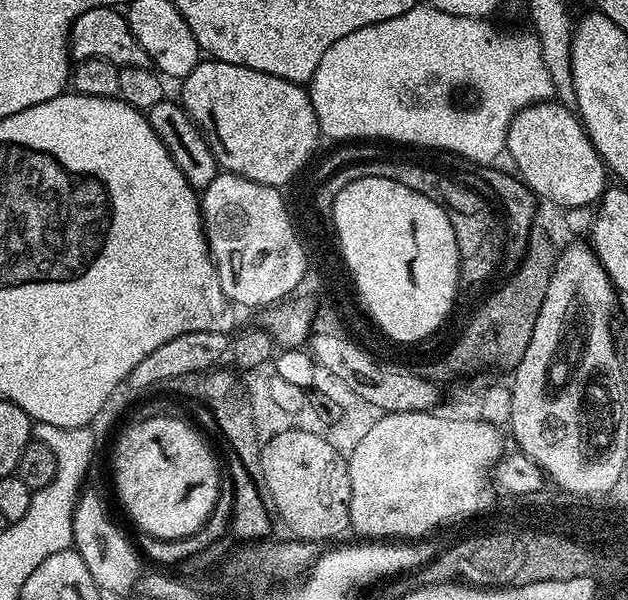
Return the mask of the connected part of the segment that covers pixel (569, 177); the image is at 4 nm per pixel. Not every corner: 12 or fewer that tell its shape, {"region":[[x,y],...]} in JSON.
{"region":[[558,101],[509,124],[523,183],[560,208],[594,207],[609,171]]}

